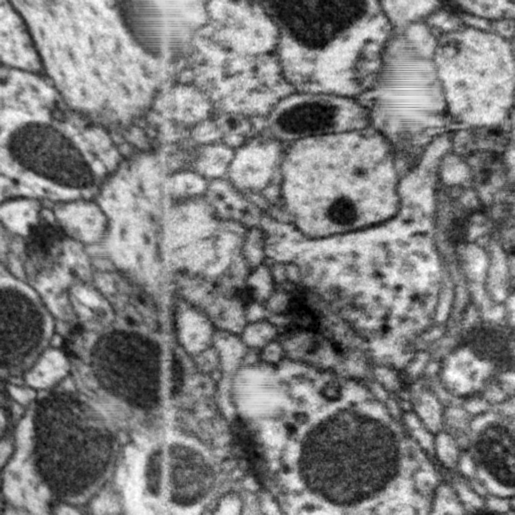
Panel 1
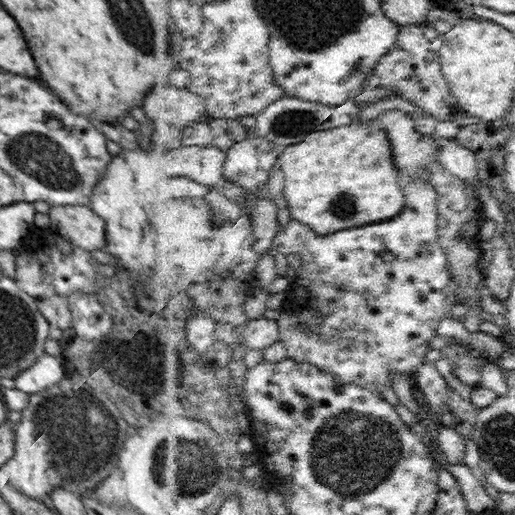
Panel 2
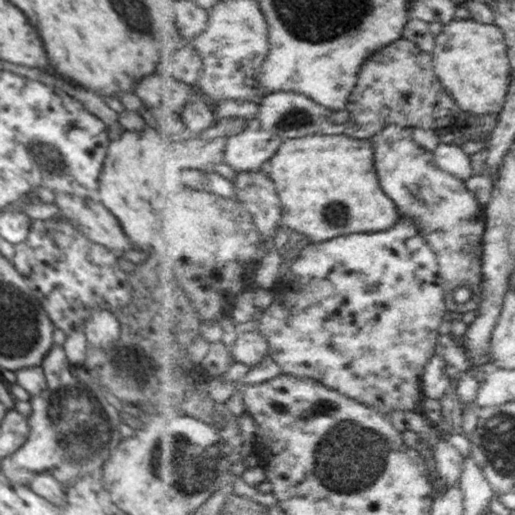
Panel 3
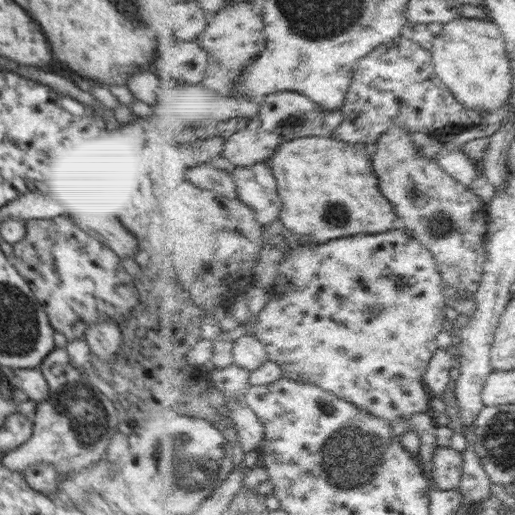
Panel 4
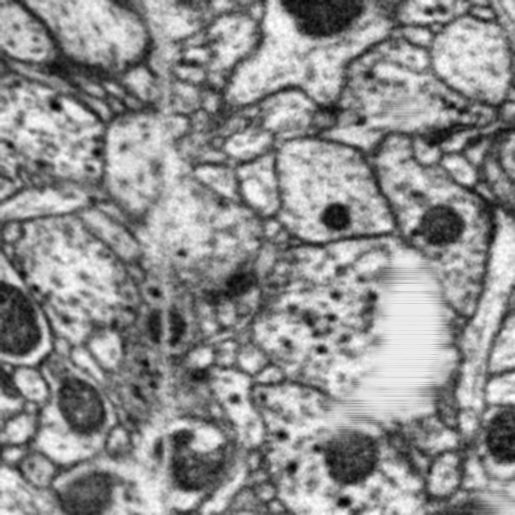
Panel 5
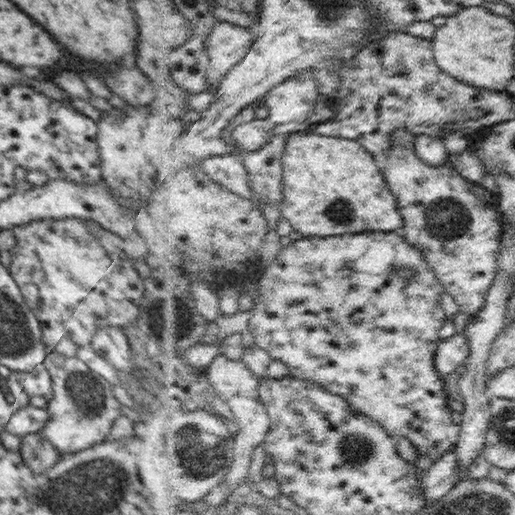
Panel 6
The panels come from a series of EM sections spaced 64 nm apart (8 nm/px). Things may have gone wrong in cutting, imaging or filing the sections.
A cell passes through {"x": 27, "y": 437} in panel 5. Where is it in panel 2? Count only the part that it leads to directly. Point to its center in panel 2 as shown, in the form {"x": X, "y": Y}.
{"x": 2, "y": 445}

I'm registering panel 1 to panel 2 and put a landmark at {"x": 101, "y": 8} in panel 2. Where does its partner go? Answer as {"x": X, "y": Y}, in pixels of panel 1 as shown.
{"x": 106, "y": 3}

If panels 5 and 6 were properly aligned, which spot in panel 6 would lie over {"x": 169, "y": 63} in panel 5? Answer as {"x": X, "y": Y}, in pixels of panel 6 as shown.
{"x": 165, "y": 70}

